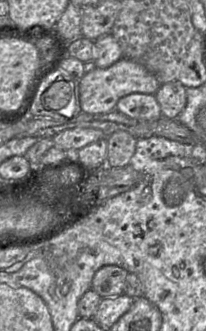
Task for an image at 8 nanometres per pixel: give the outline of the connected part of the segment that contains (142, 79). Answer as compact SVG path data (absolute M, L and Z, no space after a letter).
M125 57L107 68L88 66L79 80L81 110L88 114L106 114L115 110L120 98L132 93L155 95L160 86L160 81L146 67Z

